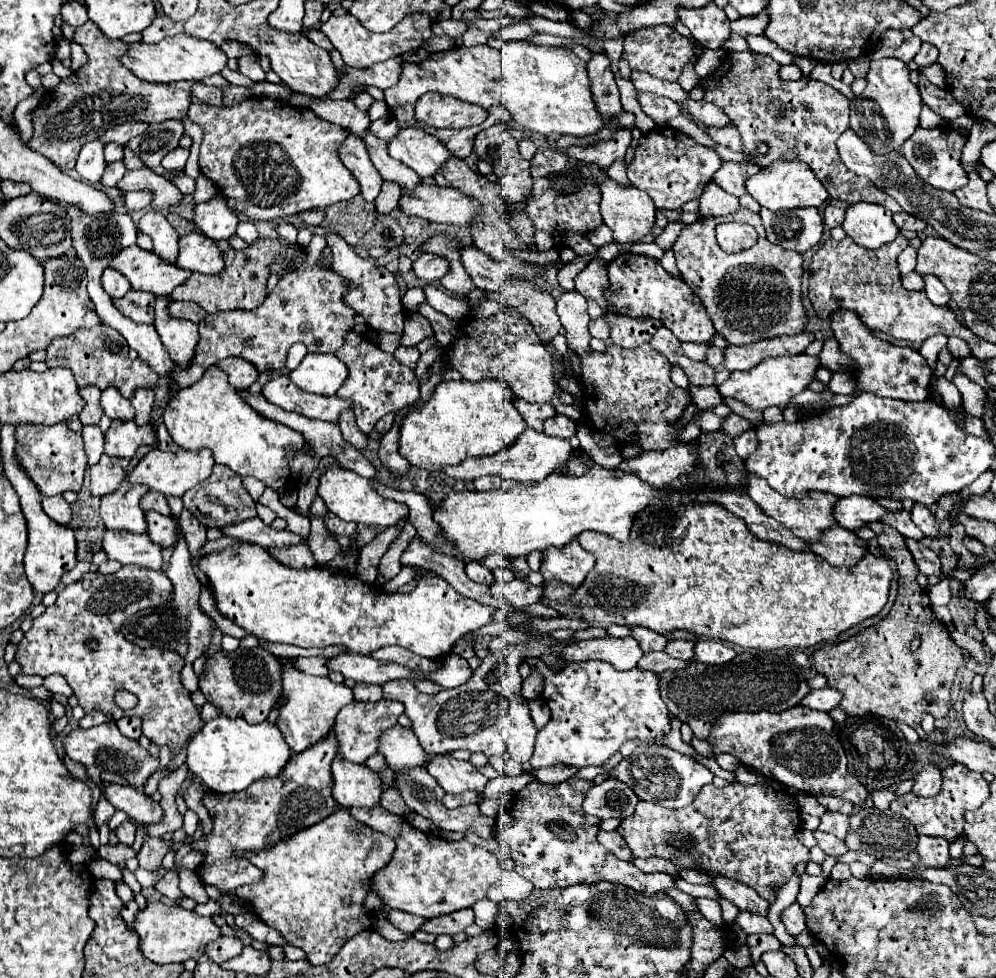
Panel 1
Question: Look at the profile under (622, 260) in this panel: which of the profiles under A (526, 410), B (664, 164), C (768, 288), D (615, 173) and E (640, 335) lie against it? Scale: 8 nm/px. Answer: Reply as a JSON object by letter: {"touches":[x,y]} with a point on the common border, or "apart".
{"A":"apart","B":"apart","C":{"touches":[700,301]},"D":"apart","E":{"touches":[643,316]}}

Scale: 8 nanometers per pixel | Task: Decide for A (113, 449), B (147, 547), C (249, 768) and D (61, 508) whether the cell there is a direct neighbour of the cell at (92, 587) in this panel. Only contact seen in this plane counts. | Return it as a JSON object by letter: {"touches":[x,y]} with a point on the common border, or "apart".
{"A":"apart","B":{"touches":[142,567]},"C":{"touches":[198,731]},"D":"apart"}

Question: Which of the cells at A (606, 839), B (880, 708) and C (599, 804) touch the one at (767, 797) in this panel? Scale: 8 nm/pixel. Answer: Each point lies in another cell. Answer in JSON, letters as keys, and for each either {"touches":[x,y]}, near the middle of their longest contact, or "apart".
{"A":{"touches":[626,842]},"B":"apart","C":{"touches":[633,813]}}

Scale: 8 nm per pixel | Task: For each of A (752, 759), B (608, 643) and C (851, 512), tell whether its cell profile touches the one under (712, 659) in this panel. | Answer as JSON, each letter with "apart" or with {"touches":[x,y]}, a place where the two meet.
{"A":"apart","B":"apart","C":"apart"}

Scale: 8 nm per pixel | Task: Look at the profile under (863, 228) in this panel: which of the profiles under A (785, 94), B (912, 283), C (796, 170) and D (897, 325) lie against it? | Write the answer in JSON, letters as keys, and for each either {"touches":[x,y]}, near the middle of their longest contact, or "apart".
{"A":{"touches":[874,203]},"B":"apart","C":"apart","D":{"touches":[869,247]}}

